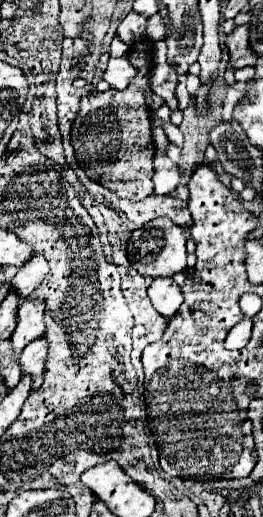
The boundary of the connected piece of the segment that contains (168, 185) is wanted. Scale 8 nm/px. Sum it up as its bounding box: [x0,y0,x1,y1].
[154,153,180,195]

